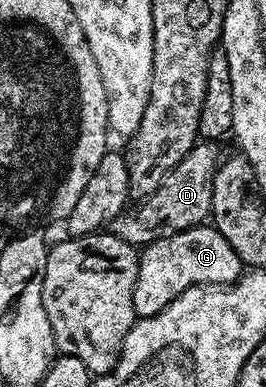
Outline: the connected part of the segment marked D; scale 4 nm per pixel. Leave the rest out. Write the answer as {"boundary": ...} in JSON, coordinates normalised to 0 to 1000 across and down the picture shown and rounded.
{"boundary":[[[812,370],[726,375],[722,388],[620,452],[598,483],[515,527],[526,532],[511,543],[470,545],[421,568],[414,599],[474,628],[538,638],[594,612],[632,612],[643,602],[771,579],[797,548],[797,465],[835,413],[827,382]]]}

